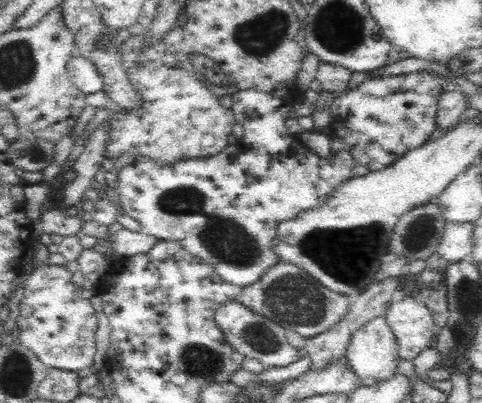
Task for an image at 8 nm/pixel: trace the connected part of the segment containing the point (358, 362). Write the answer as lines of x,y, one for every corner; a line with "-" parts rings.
384,317
374,318
354,331
346,349
346,358
360,386
373,387
396,374
401,357
398,355
396,338

